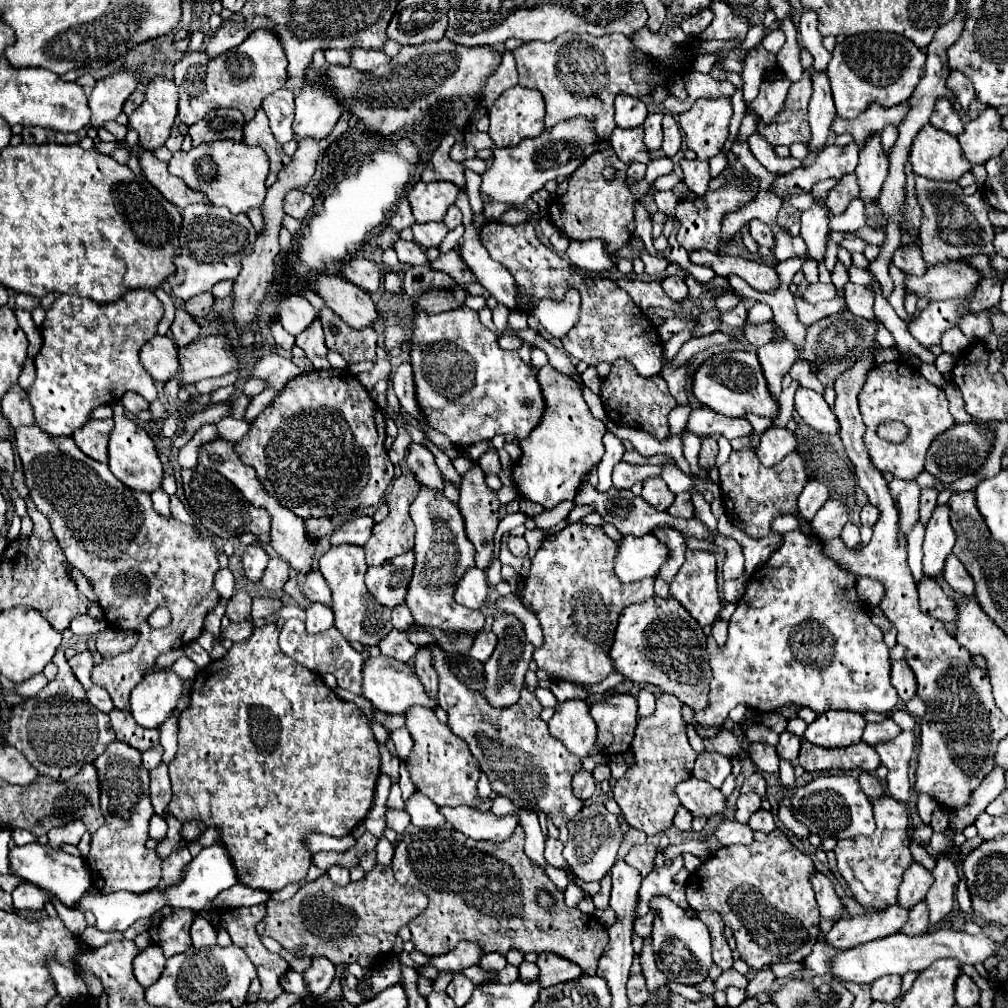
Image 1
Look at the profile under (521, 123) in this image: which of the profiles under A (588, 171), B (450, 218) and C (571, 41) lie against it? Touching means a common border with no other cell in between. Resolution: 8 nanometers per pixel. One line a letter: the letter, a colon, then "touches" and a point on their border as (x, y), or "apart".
A: apart
B: apart
C: touches (542, 97)

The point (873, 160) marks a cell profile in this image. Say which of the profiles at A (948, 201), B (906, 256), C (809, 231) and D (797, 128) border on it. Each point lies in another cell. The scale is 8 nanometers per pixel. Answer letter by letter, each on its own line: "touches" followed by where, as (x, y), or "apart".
A: apart
B: apart
C: apart
D: apart

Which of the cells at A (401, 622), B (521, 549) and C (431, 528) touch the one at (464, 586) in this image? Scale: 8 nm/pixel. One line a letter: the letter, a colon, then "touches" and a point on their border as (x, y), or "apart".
A: apart
B: apart
C: touches (453, 593)

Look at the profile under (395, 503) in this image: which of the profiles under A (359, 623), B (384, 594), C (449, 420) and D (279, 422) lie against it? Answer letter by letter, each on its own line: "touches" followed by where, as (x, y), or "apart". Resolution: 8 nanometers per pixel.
A: touches (365, 556)
B: touches (392, 558)
C: apart
D: touches (388, 486)

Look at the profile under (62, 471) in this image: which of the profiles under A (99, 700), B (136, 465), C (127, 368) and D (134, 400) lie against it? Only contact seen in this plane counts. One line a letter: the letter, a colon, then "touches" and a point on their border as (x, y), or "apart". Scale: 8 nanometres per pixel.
A: touches (106, 691)
B: touches (124, 483)
C: touches (50, 434)
D: apart

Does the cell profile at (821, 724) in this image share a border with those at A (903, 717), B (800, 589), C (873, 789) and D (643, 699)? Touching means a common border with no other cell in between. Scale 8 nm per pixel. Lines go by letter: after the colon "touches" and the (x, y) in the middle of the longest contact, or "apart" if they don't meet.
A: apart
B: touches (841, 710)
C: apart
D: apart

